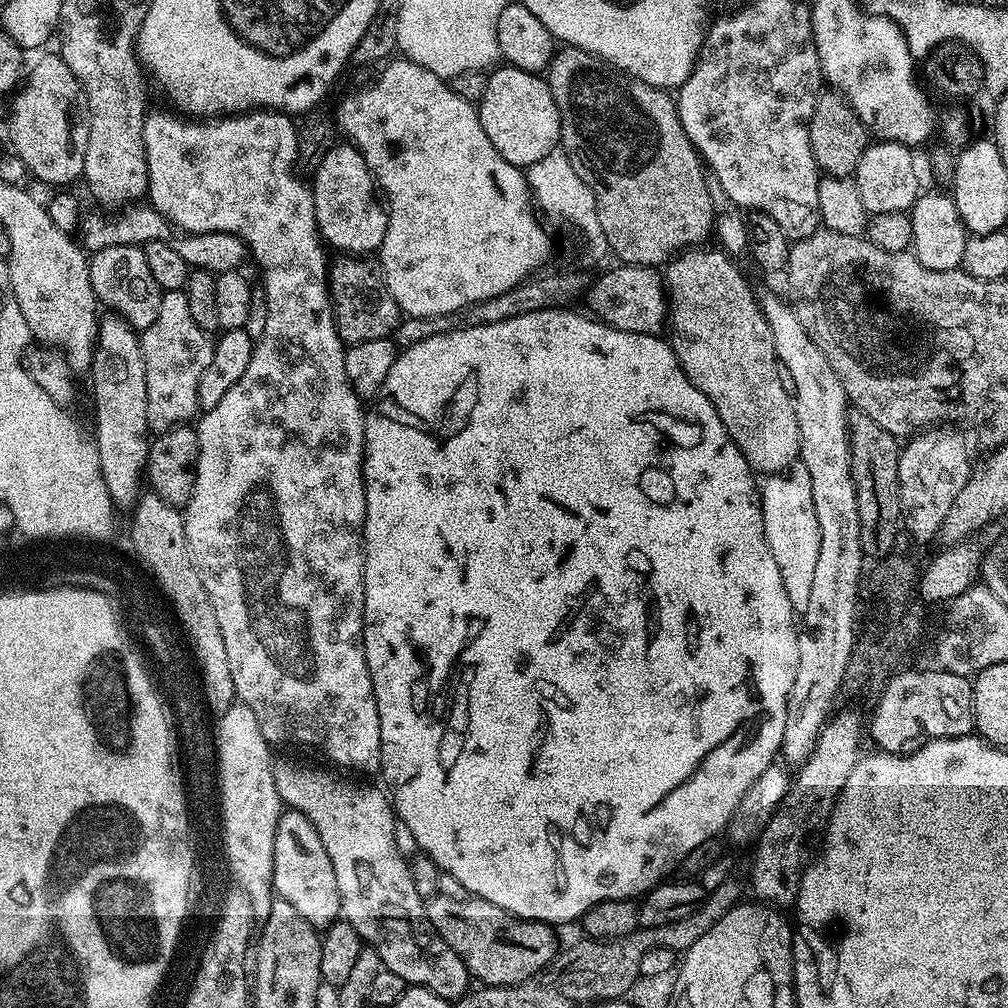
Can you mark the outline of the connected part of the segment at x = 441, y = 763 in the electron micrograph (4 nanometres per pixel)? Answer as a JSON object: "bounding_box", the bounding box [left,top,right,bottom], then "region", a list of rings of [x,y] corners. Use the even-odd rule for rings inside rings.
{"bounding_box":[362,306,798,921],"region":[[[557,306],[557,307],[555,307],[555,308],[548,308],[548,309],[538,309],[538,311],[536,311],[536,312],[534,312],[534,313],[520,313],[520,314],[518,314],[518,315],[517,315],[517,316],[516,316],[516,317],[508,317],[508,318],[506,318],[506,319],[505,319],[505,320],[504,320],[504,321],[500,321],[500,322],[494,322],[494,324],[493,324],[493,325],[482,325],[482,326],[470,326],[470,327],[469,327],[469,328],[466,328],[466,329],[460,329],[460,330],[454,330],[454,331],[453,331],[453,332],[446,332],[446,333],[442,333],[442,334],[438,334],[438,335],[437,335],[437,336],[436,336],[436,337],[428,337],[428,338],[426,338],[426,339],[425,339],[425,340],[422,340],[422,341],[420,341],[420,342],[418,342],[418,343],[417,343],[417,344],[416,344],[416,345],[410,345],[410,346],[408,346],[408,347],[405,347],[405,348],[404,348],[404,349],[403,349],[403,351],[401,351],[401,352],[400,352],[400,353],[399,353],[399,355],[397,355],[397,357],[396,357],[396,361],[395,361],[395,362],[394,362],[394,366],[390,366],[390,374],[386,374],[386,382],[385,382],[385,383],[384,383],[384,385],[383,385],[383,386],[382,386],[382,390],[381,390],[381,391],[380,391],[380,394],[379,394],[379,396],[377,396],[377,397],[375,397],[375,399],[373,399],[373,400],[372,400],[372,401],[371,401],[371,404],[370,404],[370,407],[372,407],[372,409],[371,409],[371,408],[370,408],[370,407],[369,407],[369,408],[368,408],[368,409],[367,409],[367,412],[366,412],[366,415],[365,415],[365,417],[364,417],[364,493],[365,493],[365,494],[366,494],[366,518],[365,518],[365,519],[364,519],[364,542],[363,542],[363,545],[364,545],[364,634],[363,634],[363,637],[362,637],[362,643],[363,643],[363,646],[364,646],[364,657],[365,657],[365,658],[366,658],[366,666],[367,666],[367,667],[368,667],[368,677],[369,677],[369,678],[371,678],[371,679],[372,679],[372,693],[373,693],[373,694],[374,694],[374,698],[375,698],[375,699],[376,699],[376,709],[377,709],[377,710],[378,710],[378,722],[379,722],[379,723],[380,723],[380,772],[381,772],[381,773],[382,773],[382,777],[383,777],[383,776],[384,776],[384,780],[385,780],[385,782],[386,782],[386,783],[388,783],[388,788],[389,788],[389,789],[388,789],[388,788],[387,788],[387,791],[388,791],[388,792],[389,792],[389,793],[390,793],[390,803],[391,803],[391,805],[392,805],[392,807],[393,807],[393,809],[394,809],[394,815],[395,815],[395,817],[396,817],[396,819],[397,819],[397,820],[401,820],[401,821],[402,821],[402,822],[406,822],[406,830],[410,830],[410,831],[411,831],[411,833],[412,833],[412,834],[414,834],[414,842],[415,842],[415,843],[416,843],[416,847],[417,847],[417,849],[419,849],[419,851],[420,851],[420,852],[421,852],[421,853],[423,853],[423,855],[426,855],[426,856],[429,856],[429,858],[431,858],[431,860],[433,860],[433,861],[434,861],[434,863],[436,863],[436,865],[437,865],[437,866],[439,866],[439,867],[440,867],[440,870],[441,870],[441,872],[445,872],[445,873],[446,873],[446,874],[450,874],[450,875],[451,875],[451,876],[456,876],[456,877],[457,877],[457,878],[458,878],[458,882],[462,882],[462,883],[463,883],[463,884],[464,884],[464,885],[465,885],[465,886],[466,886],[466,890],[467,890],[467,891],[468,891],[468,895],[469,895],[469,897],[472,897],[472,898],[475,898],[475,899],[477,899],[477,900],[495,900],[495,901],[496,901],[496,904],[497,904],[497,905],[498,905],[498,907],[500,907],[500,908],[507,908],[507,909],[509,909],[509,910],[515,910],[515,912],[514,912],[514,915],[515,915],[515,916],[517,916],[517,917],[518,917],[518,918],[519,918],[519,919],[520,919],[520,920],[544,920],[544,919],[545,919],[545,918],[552,918],[552,917],[548,917],[548,916],[561,916],[561,918],[562,918],[562,919],[564,919],[564,920],[576,920],[576,921],[579,921],[579,920],[580,920],[580,919],[581,919],[581,918],[583,918],[583,917],[584,917],[584,916],[585,916],[585,915],[586,915],[586,913],[588,913],[588,912],[589,912],[589,910],[590,910],[590,909],[591,909],[591,908],[592,908],[592,905],[593,905],[593,903],[594,903],[594,902],[595,902],[595,901],[597,901],[597,900],[598,900],[598,901],[600,901],[600,902],[606,902],[606,901],[607,901],[607,900],[608,900],[608,899],[609,899],[609,898],[610,898],[610,896],[609,896],[609,894],[623,894],[623,895],[624,895],[624,896],[625,896],[625,897],[628,897],[628,898],[640,898],[640,897],[643,897],[643,895],[644,895],[644,893],[645,893],[645,892],[651,892],[651,891],[652,891],[652,889],[653,889],[653,888],[655,888],[655,887],[656,887],[656,885],[657,885],[657,884],[659,884],[659,883],[661,883],[661,881],[663,881],[663,880],[664,880],[664,879],[665,879],[665,876],[666,876],[666,873],[664,873],[664,868],[665,868],[665,870],[666,870],[666,871],[668,871],[668,874],[672,874],[672,873],[675,873],[675,872],[672,872],[672,871],[674,871],[674,870],[675,870],[675,868],[678,868],[678,866],[680,866],[680,865],[683,865],[683,863],[684,863],[684,858],[685,858],[685,856],[688,856],[688,855],[689,855],[689,854],[690,854],[690,850],[691,850],[691,849],[692,849],[692,848],[693,848],[693,847],[694,847],[694,846],[702,846],[702,842],[706,842],[706,841],[707,841],[707,840],[711,840],[711,839],[713,839],[713,836],[714,836],[714,832],[712,832],[712,828],[716,828],[716,827],[718,827],[718,826],[719,826],[719,824],[720,824],[720,820],[721,820],[721,824],[722,824],[722,822],[727,822],[727,821],[729,821],[729,820],[731,820],[731,819],[732,819],[732,815],[733,815],[733,814],[734,814],[734,810],[735,810],[735,809],[736,809],[736,807],[737,807],[737,806],[738,806],[738,802],[739,802],[739,801],[740,801],[740,797],[741,797],[741,796],[744,796],[744,795],[745,795],[745,794],[746,794],[746,790],[750,790],[750,786],[754,786],[754,782],[758,782],[758,774],[759,774],[759,773],[760,773],[760,769],[761,769],[761,767],[762,767],[762,766],[763,766],[763,765],[765,765],[765,764],[767,764],[767,763],[769,763],[769,760],[770,760],[770,756],[768,756],[768,748],[769,748],[769,750],[770,750],[770,751],[772,751],[772,752],[773,752],[773,754],[776,754],[776,753],[779,753],[779,750],[780,750],[780,744],[779,744],[779,741],[778,741],[778,734],[779,734],[779,733],[781,733],[781,732],[784,732],[784,731],[785,731],[785,730],[786,730],[786,706],[787,706],[787,705],[788,705],[788,699],[789,699],[789,698],[790,698],[790,686],[794,686],[794,678],[795,678],[795,677],[796,677],[796,675],[797,675],[797,674],[798,674],[798,638],[797,638],[797,637],[796,637],[796,634],[797,634],[797,631],[798,631],[798,624],[797,624],[797,621],[795,621],[795,622],[794,622],[794,621],[792,621],[792,619],[794,619],[794,613],[793,613],[793,611],[792,611],[792,607],[791,607],[791,606],[790,606],[790,598],[786,598],[786,597],[785,597],[785,596],[786,596],[786,586],[782,586],[782,574],[781,574],[781,573],[780,573],[780,571],[779,571],[779,570],[778,570],[778,566],[777,566],[777,565],[776,565],[776,564],[774,564],[774,563],[771,563],[771,562],[770,562],[770,559],[771,559],[771,557],[772,557],[772,556],[771,556],[771,554],[770,554],[770,546],[769,546],[769,545],[768,545],[768,543],[767,543],[767,542],[766,542],[766,541],[764,541],[764,539],[765,539],[765,538],[766,538],[766,530],[765,530],[765,529],[764,529],[764,519],[763,519],[763,518],[762,518],[762,506],[761,506],[761,505],[760,505],[760,504],[759,504],[759,502],[756,502],[756,503],[754,503],[754,500],[756,500],[756,499],[759,499],[759,496],[760,496],[760,488],[759,488],[759,487],[758,487],[758,480],[757,480],[757,477],[756,477],[756,476],[755,476],[755,475],[754,475],[754,473],[753,473],[753,470],[752,470],[752,468],[751,468],[751,466],[749,466],[749,464],[748,464],[748,463],[747,463],[747,462],[746,462],[746,458],[745,458],[745,457],[744,457],[744,455],[743,455],[743,454],[742,454],[742,450],[738,450],[738,446],[737,446],[737,445],[736,445],[736,444],[735,444],[735,443],[734,443],[734,442],[733,442],[733,440],[732,440],[732,439],[731,439],[731,438],[730,438],[730,434],[729,434],[729,433],[728,433],[728,431],[727,431],[727,430],[726,430],[726,426],[722,426],[722,422],[721,422],[721,421],[720,421],[720,420],[718,420],[718,419],[715,419],[715,417],[716,417],[716,408],[715,408],[715,407],[714,407],[714,406],[713,406],[713,404],[711,404],[711,403],[709,403],[709,402],[708,402],[708,401],[707,401],[707,400],[703,400],[703,399],[701,399],[701,397],[700,397],[700,396],[699,396],[699,395],[698,395],[698,393],[697,393],[697,390],[696,390],[696,388],[695,388],[695,386],[694,386],[694,385],[693,385],[693,384],[691,384],[691,382],[690,382],[690,381],[689,381],[689,380],[688,380],[688,379],[687,379],[687,378],[686,378],[686,374],[685,374],[685,373],[684,373],[684,371],[683,371],[683,370],[682,370],[682,366],[681,366],[681,365],[680,365],[680,363],[679,363],[679,362],[678,362],[678,358],[677,358],[677,357],[676,357],[676,355],[675,355],[675,354],[674,354],[674,350],[673,350],[673,349],[672,349],[672,345],[671,345],[671,343],[669,343],[669,341],[668,341],[668,340],[667,340],[667,339],[664,339],[664,340],[659,340],[659,339],[660,339],[660,338],[661,338],[661,337],[660,337],[660,336],[659,336],[659,335],[656,335],[656,334],[634,334],[634,333],[633,333],[633,332],[627,332],[627,331],[626,331],[626,330],[618,330],[618,329],[617,329],[617,328],[611,328],[611,326],[609,326],[609,324],[601,324],[601,323],[600,323],[600,321],[599,321],[599,320],[597,320],[597,319],[595,319],[595,318],[591,318],[591,317],[590,317],[590,316],[589,316],[589,315],[586,315],[586,314],[583,314],[583,315],[584,315],[584,316],[578,316],[578,315],[577,315],[577,314],[576,314],[576,313],[574,313],[574,312],[567,312],[567,310],[566,310],[566,309],[564,309],[564,306]]]}

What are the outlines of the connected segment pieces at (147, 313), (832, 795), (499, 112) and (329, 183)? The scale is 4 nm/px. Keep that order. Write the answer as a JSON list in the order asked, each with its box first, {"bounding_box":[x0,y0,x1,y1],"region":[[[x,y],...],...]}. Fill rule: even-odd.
[{"bounding_box":[88,245,162,330],"region":[[[134,245],[109,246],[106,249],[91,253],[88,258],[90,270],[90,286],[94,286],[94,294],[105,309],[121,316],[129,326],[143,330],[158,318],[158,306],[162,290],[158,282],[154,282],[154,274],[150,274],[150,266],[146,266],[146,254],[143,247]]]},{"bounding_box":[750,708,866,910],"region":[[[844,708],[829,716],[824,728],[818,734],[818,742],[806,758],[806,762],[799,765],[798,771],[792,776],[792,785],[788,788],[788,793],[784,801],[778,806],[778,810],[770,818],[766,830],[755,841],[756,858],[752,862],[752,884],[750,880],[750,892],[753,892],[757,901],[769,906],[775,906],[780,910],[788,910],[793,907],[798,898],[798,890],[802,886],[804,872],[813,859],[812,839],[816,835],[825,831],[828,819],[832,816],[832,811],[836,805],[836,800],[840,797],[840,791],[846,786],[846,778],[850,778],[850,770],[860,761],[862,749],[860,749],[860,739],[866,736],[866,720],[859,716],[852,708]]]},{"bounding_box":[479,67,562,170],"region":[[[497,67],[488,76],[486,94],[482,94],[479,102],[482,130],[486,130],[486,138],[494,142],[494,150],[498,150],[506,162],[526,170],[538,162],[538,158],[546,158],[546,154],[557,151],[559,144],[556,143],[562,140],[560,111],[543,75],[521,68],[503,67]]]},{"bounding_box":[310,142,388,253],"region":[[[347,142],[338,144],[329,147],[325,152],[320,163],[315,165],[316,177],[310,180],[316,211],[317,233],[329,249],[337,248],[335,250],[337,253],[375,253],[386,234],[388,213],[381,205],[379,208],[375,198],[372,197],[374,181],[360,151]]]}]

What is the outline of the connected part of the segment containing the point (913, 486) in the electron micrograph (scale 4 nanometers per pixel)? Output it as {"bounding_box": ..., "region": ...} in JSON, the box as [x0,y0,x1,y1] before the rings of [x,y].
{"bounding_box":[898,424,973,546],"region":[[[937,424],[915,433],[901,447],[898,462],[899,500],[903,527],[924,546],[937,537],[938,530],[973,469],[967,436],[956,424]]]}

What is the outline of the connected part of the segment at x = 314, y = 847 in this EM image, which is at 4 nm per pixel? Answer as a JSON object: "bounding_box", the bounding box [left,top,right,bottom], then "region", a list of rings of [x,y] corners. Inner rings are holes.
{"bounding_box":[272,810,341,930],"region":[[[295,810],[280,813],[280,821],[274,830],[272,886],[279,899],[294,906],[317,930],[327,929],[329,924],[341,919],[338,878],[334,878],[330,854],[326,854],[326,846],[322,846],[322,838],[318,838],[318,830],[314,830],[314,822],[310,822],[306,814]]]}

